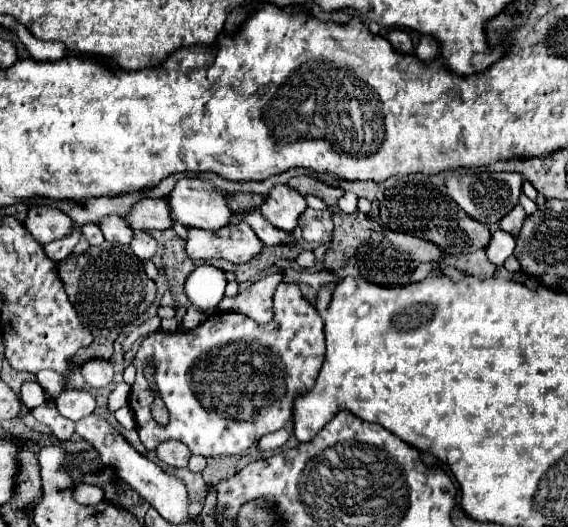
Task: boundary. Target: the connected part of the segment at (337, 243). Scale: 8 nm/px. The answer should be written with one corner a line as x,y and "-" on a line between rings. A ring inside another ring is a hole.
343,211
333,213
333,237
323,259
325,271
337,271
349,265
361,243
371,239
373,231
387,231
379,217
369,217
361,211
345,215

